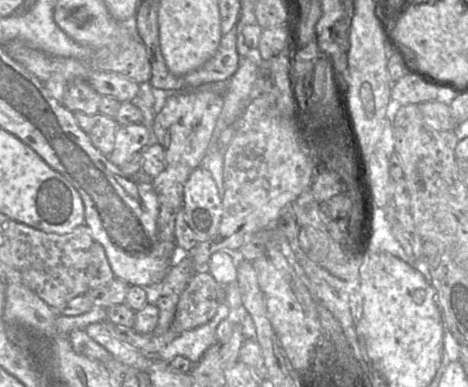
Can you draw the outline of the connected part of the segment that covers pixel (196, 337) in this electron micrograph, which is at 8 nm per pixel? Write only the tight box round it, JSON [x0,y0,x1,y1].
[156,303,230,364]

